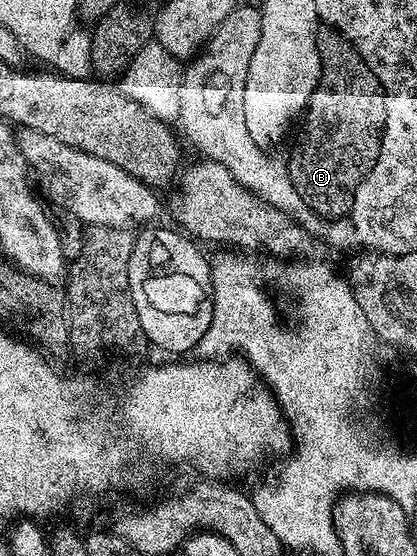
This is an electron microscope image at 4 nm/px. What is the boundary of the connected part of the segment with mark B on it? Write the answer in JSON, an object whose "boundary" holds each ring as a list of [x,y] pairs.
{"boundary":[[[317,27],[316,45],[320,59],[320,81],[302,116],[304,136],[297,138],[292,153],[286,156],[286,167],[304,205],[317,217],[338,220],[351,213],[354,194],[380,153],[380,140],[384,137],[386,122],[386,98],[384,87],[370,66],[366,66],[364,59],[355,53],[355,49],[335,28]]]}

